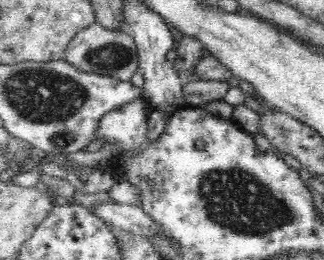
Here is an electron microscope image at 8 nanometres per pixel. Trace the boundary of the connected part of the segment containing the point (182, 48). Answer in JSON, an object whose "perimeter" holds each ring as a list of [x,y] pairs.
{"perimeter":[[[181,36],[176,45],[177,56],[172,62],[184,86],[196,79],[196,63],[203,57],[204,45],[193,36]]]}

